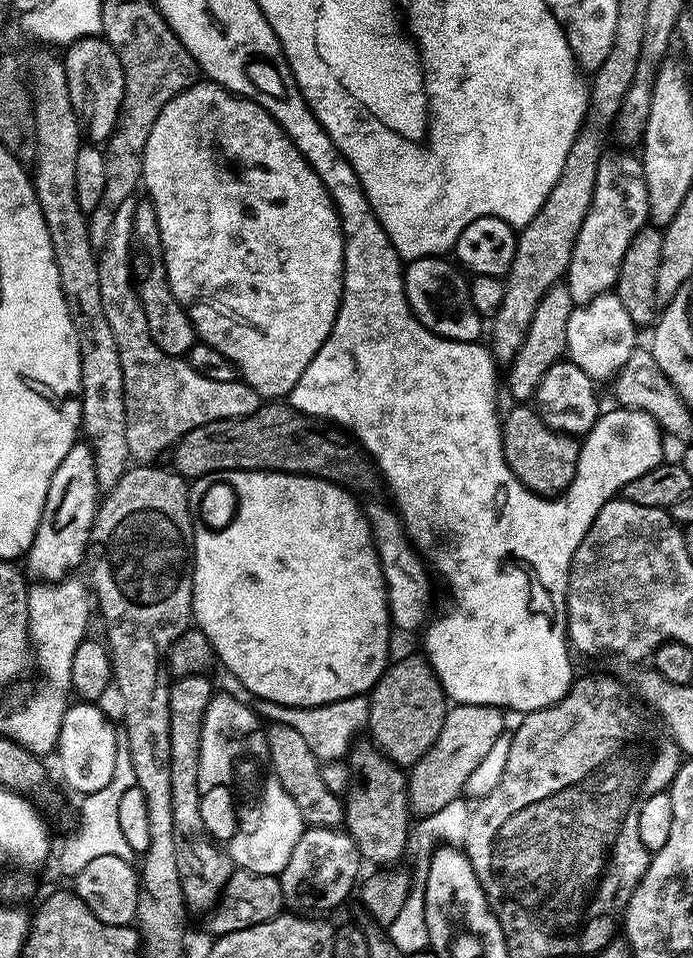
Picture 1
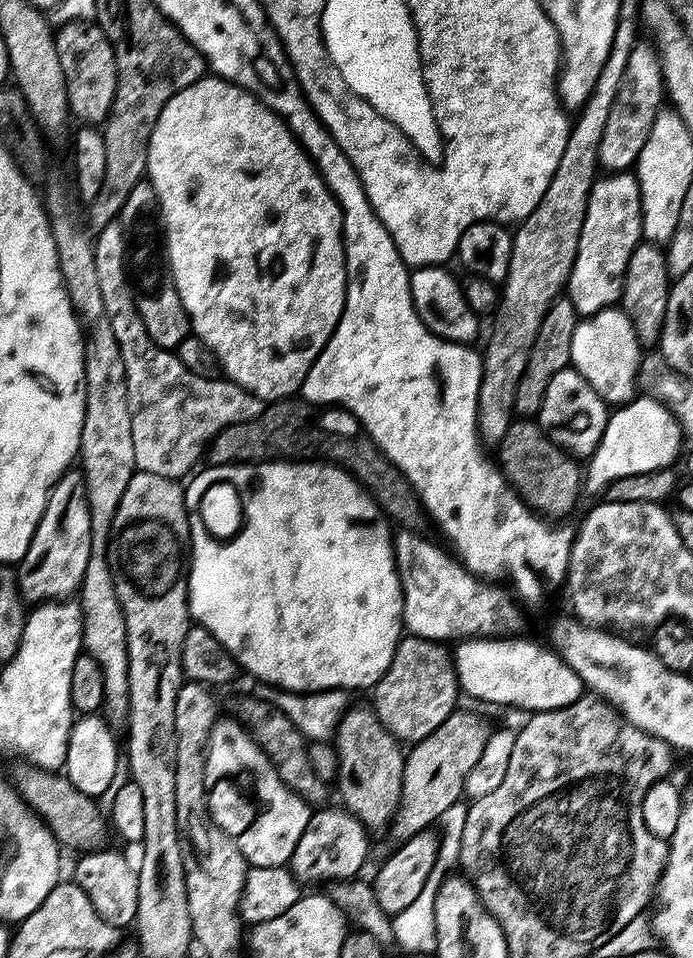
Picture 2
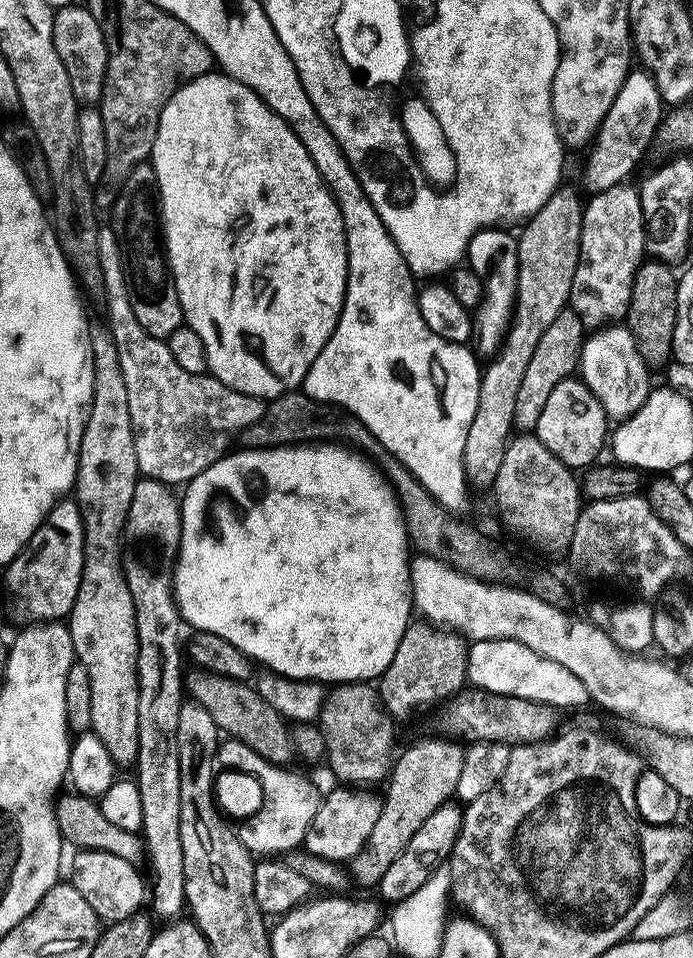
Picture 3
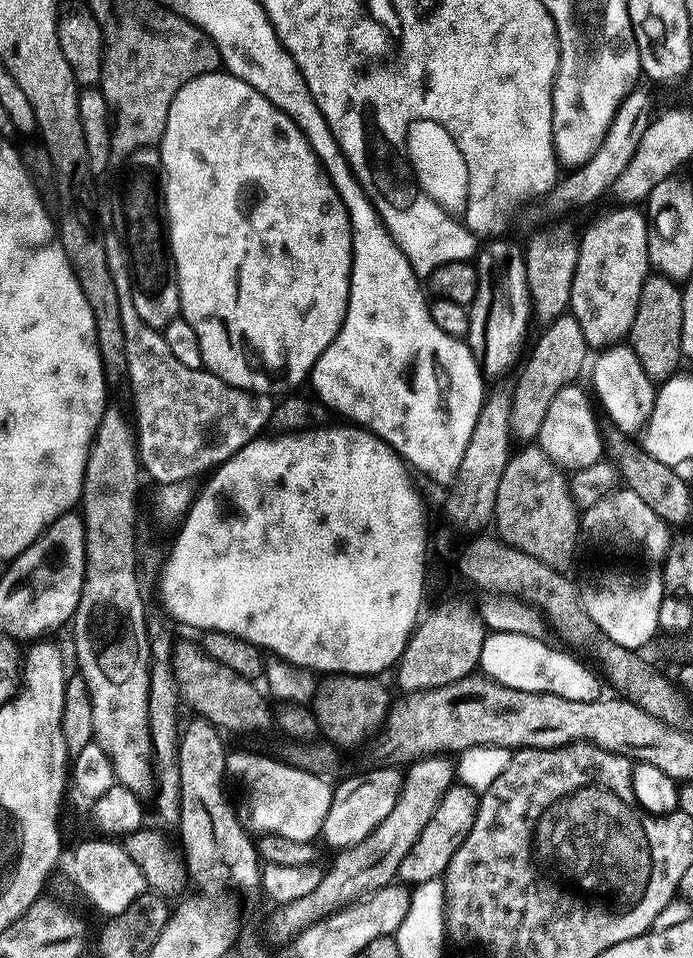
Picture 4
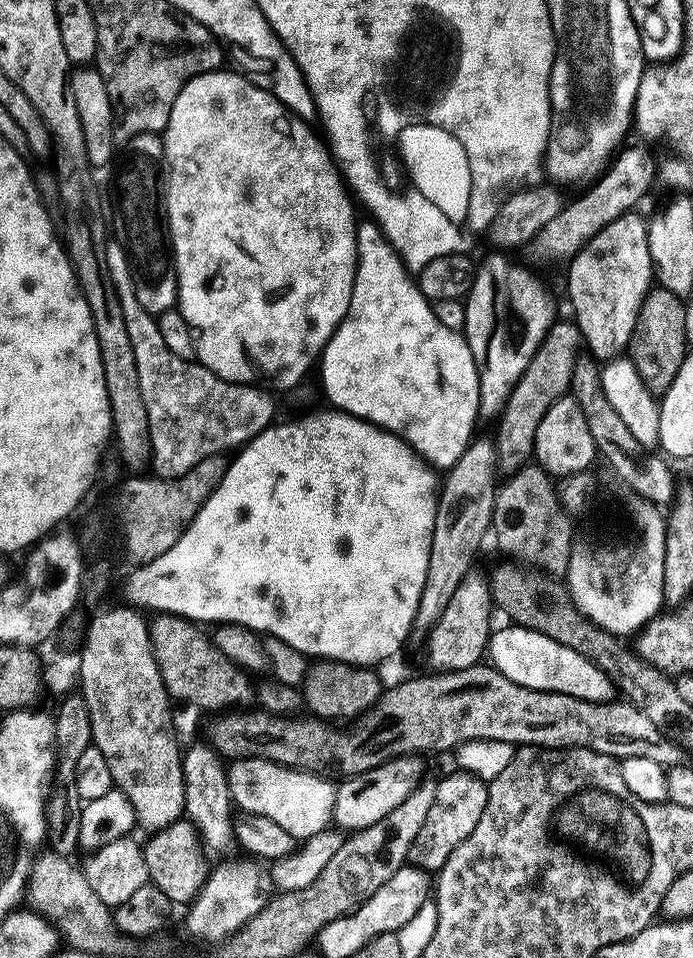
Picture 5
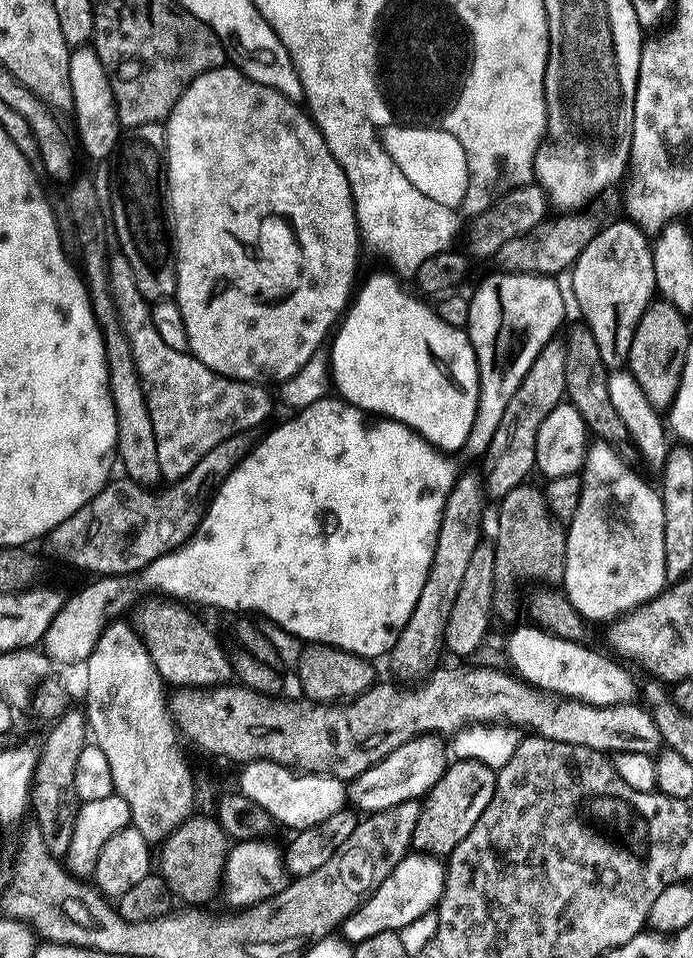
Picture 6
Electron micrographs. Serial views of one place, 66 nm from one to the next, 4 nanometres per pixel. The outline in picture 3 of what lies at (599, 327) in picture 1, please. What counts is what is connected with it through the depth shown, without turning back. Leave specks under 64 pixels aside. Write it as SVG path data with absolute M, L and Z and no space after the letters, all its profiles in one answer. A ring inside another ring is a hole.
M604 326L593 331L580 351L579 375L584 385L598 398L598 402L612 418L627 418L646 402L650 391L649 365L645 364L632 332L626 326Z

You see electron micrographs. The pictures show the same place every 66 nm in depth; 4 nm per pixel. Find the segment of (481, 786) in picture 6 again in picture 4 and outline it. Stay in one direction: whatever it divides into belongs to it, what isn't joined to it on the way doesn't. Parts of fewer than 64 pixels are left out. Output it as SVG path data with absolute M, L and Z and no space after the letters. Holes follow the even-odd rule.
M453 783L446 790L444 797L438 802L430 822L426 822L422 834L418 834L418 842L410 846L410 854L402 858L402 862L396 871L396 880L404 886L419 886L439 881L450 866L450 858L462 846L466 834L470 834L470 826L476 817L477 793L470 791L463 784ZM413 884L413 885L412 885Z

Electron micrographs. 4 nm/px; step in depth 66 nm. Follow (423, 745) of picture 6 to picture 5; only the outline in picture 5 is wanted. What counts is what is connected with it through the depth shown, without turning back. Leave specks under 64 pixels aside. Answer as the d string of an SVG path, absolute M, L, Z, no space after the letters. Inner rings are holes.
M397 756L394 760L386 760L377 768L371 768L363 776L349 776L344 785L336 788L336 801L332 811L332 819L337 829L353 834L366 826L374 826L384 820L402 803L421 779L420 764L416 758Z

